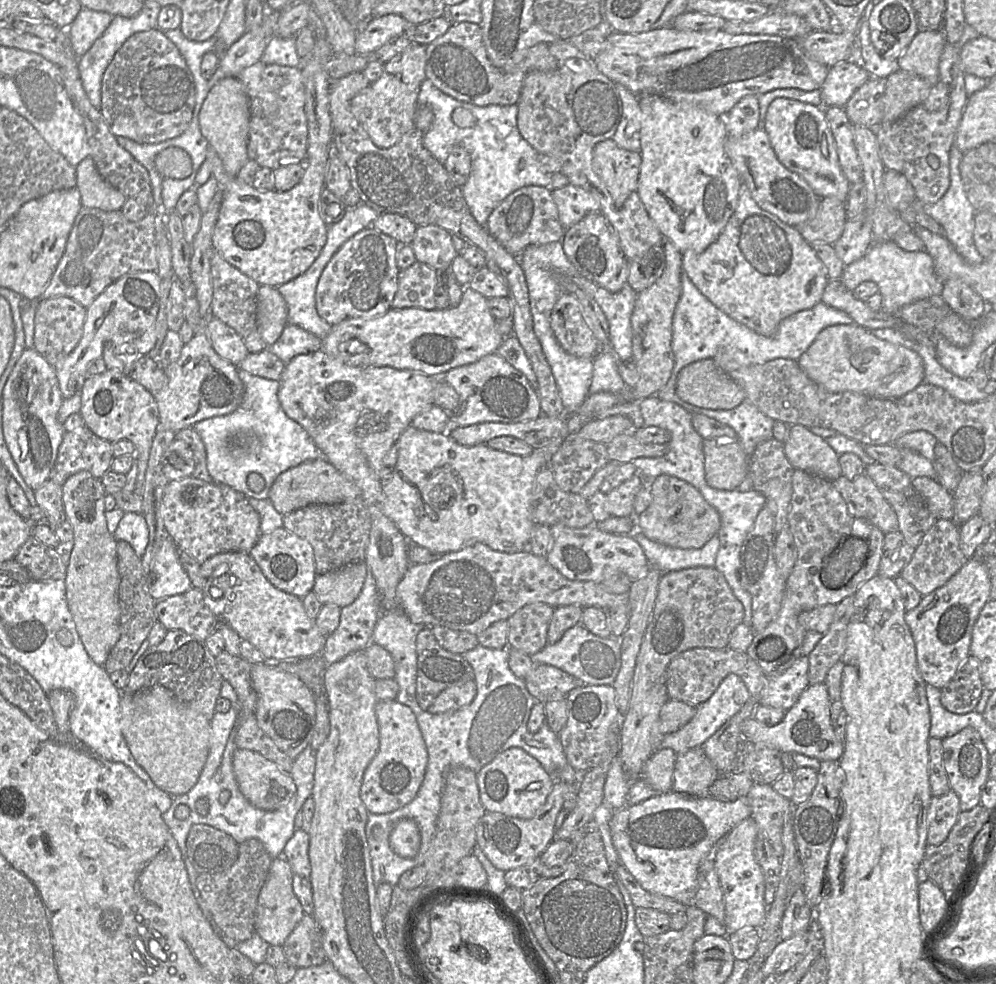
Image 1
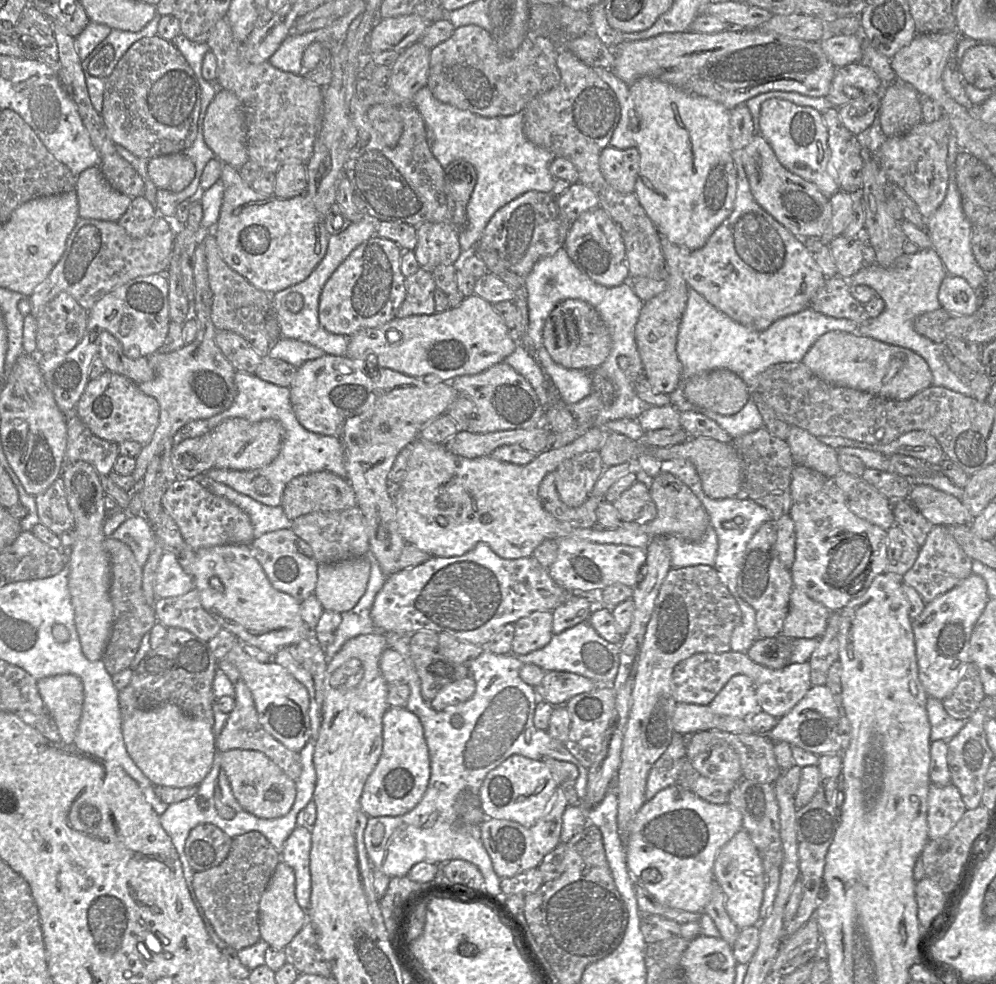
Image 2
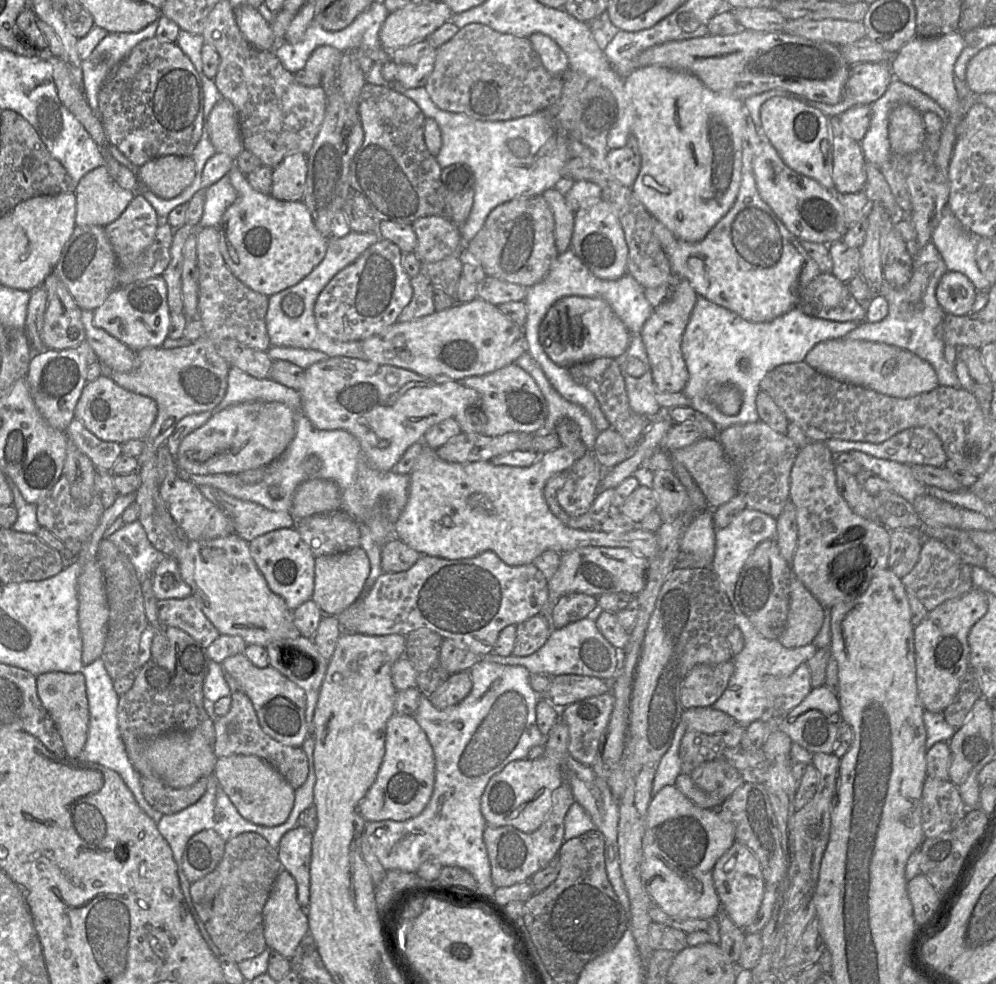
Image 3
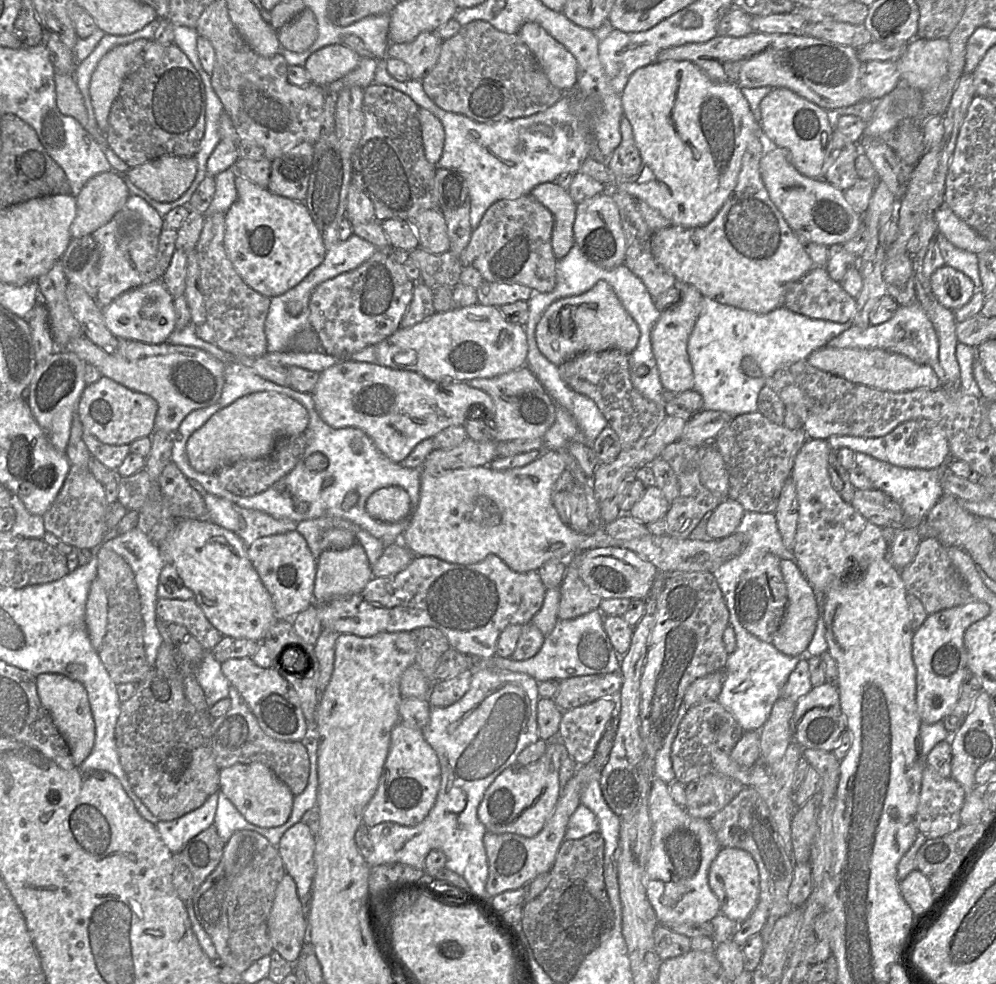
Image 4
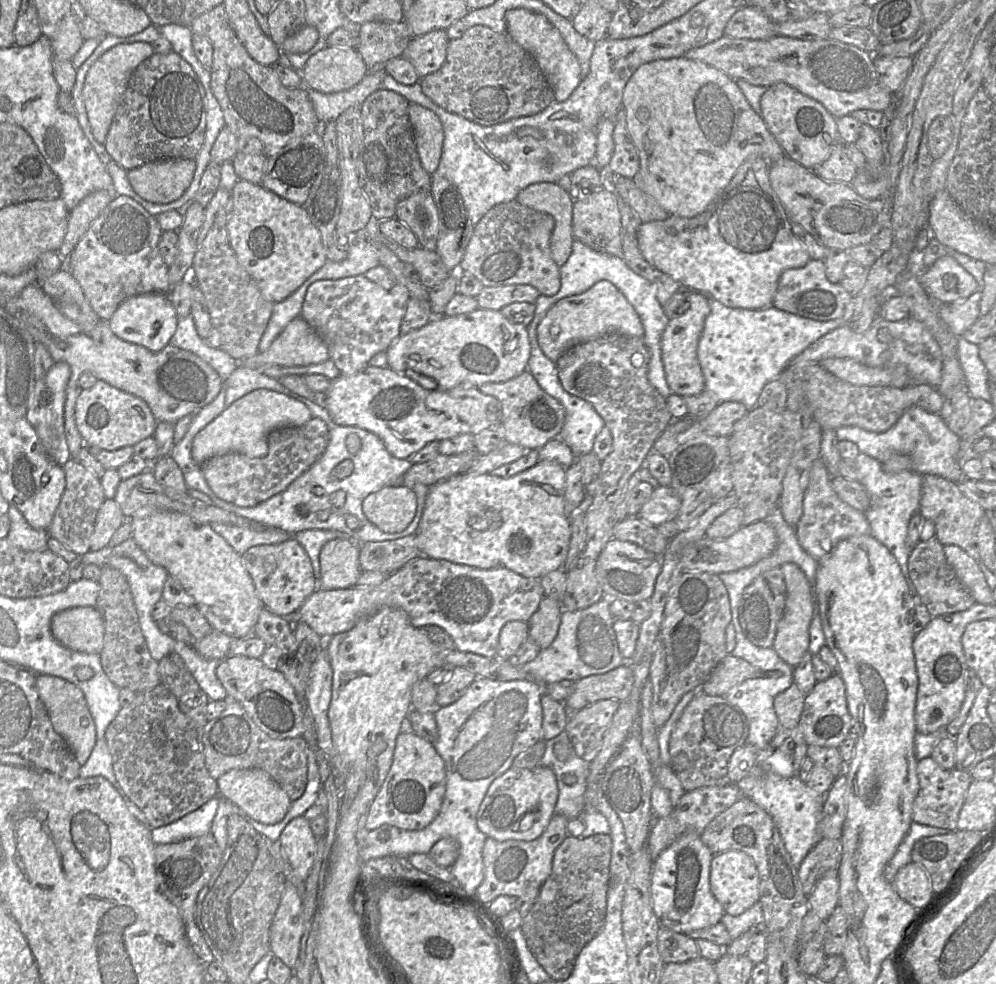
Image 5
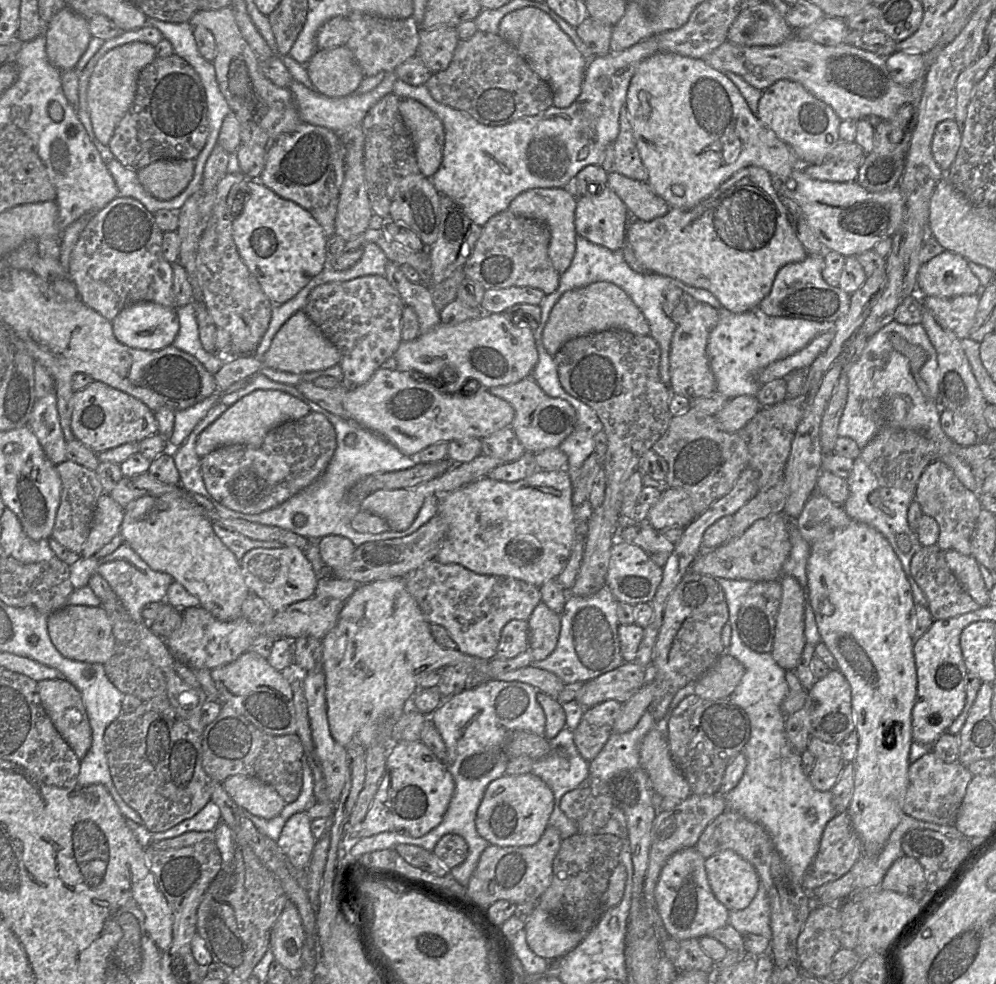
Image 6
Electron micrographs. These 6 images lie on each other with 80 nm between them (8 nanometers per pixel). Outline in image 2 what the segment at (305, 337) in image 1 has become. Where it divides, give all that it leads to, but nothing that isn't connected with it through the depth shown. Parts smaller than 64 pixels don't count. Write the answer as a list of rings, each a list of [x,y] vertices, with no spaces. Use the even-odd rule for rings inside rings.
[[[283,337],[273,342],[267,352],[270,358],[281,359],[297,368],[306,361],[320,358],[325,354],[322,349],[315,346]]]

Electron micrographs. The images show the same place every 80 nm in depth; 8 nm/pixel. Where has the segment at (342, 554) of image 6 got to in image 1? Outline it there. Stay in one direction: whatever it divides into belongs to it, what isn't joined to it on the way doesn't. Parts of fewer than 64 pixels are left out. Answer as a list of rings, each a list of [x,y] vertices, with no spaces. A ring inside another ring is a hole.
[[[359,561],[318,574],[313,591],[322,604],[335,604],[340,608],[348,606],[360,594],[367,569],[365,561]]]

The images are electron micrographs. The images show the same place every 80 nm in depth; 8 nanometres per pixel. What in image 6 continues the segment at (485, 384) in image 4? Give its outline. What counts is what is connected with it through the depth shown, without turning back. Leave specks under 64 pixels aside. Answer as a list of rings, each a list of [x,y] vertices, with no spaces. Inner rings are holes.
[[[531,375],[514,384],[492,387],[488,391],[513,407],[515,416],[510,427],[528,452],[558,448],[575,429],[575,409],[563,399],[546,395]]]

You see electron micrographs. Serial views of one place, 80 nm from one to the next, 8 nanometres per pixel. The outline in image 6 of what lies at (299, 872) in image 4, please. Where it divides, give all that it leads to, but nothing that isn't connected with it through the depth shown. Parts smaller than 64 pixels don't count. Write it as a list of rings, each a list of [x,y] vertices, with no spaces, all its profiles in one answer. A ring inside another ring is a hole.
[[[306,810],[293,814],[286,821],[277,840],[290,862],[300,869],[307,868],[316,843],[311,821]]]

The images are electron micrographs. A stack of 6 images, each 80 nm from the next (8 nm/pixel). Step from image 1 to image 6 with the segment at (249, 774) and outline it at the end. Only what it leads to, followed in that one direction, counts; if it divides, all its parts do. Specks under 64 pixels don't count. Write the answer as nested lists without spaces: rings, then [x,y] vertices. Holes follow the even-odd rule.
[[[230,776],[222,786],[239,808],[264,819],[276,817],[286,805],[271,785],[254,777]]]

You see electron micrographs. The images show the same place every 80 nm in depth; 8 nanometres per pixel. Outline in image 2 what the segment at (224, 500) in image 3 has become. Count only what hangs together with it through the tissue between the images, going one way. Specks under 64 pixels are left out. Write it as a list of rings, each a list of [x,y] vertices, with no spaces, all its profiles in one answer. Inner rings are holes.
[[[206,473],[197,475],[193,479],[212,494],[229,500],[246,512],[251,520],[255,538],[268,532],[291,527],[292,520],[286,516],[281,506],[264,505],[249,496],[214,481]]]

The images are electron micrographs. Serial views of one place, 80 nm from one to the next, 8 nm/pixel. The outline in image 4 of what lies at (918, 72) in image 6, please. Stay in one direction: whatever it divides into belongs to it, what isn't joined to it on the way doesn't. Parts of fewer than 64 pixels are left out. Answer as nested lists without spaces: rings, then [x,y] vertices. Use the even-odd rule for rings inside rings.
[[[895,60],[864,62],[863,100],[877,101],[894,90],[901,81]]]

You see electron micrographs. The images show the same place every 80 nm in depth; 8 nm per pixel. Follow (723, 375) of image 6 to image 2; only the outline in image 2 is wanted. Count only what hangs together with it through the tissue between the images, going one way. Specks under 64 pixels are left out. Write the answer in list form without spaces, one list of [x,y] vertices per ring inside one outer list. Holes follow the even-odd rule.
[[[688,289],[688,300],[679,325],[676,352],[682,364],[680,382],[669,394],[671,405],[679,412],[692,411],[715,421],[732,439],[754,432],[764,426],[763,418],[750,396],[753,379],[770,366],[784,362],[801,362],[810,347],[825,333],[853,333],[858,324],[844,318],[834,318],[814,311],[811,307],[775,321],[764,331],[751,330],[711,305],[694,289]],[[716,369],[726,369],[739,376],[749,388],[749,400],[736,414],[723,416],[690,403],[684,396],[686,383],[695,375]]]

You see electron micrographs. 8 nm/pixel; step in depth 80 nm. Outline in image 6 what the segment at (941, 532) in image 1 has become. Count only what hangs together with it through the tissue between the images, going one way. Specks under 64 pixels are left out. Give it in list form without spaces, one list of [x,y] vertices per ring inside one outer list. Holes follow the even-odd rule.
[[[937,544],[921,546],[910,560],[910,572],[923,592],[927,600],[927,608],[934,620],[948,619],[980,607],[952,573],[945,560],[944,551]]]

